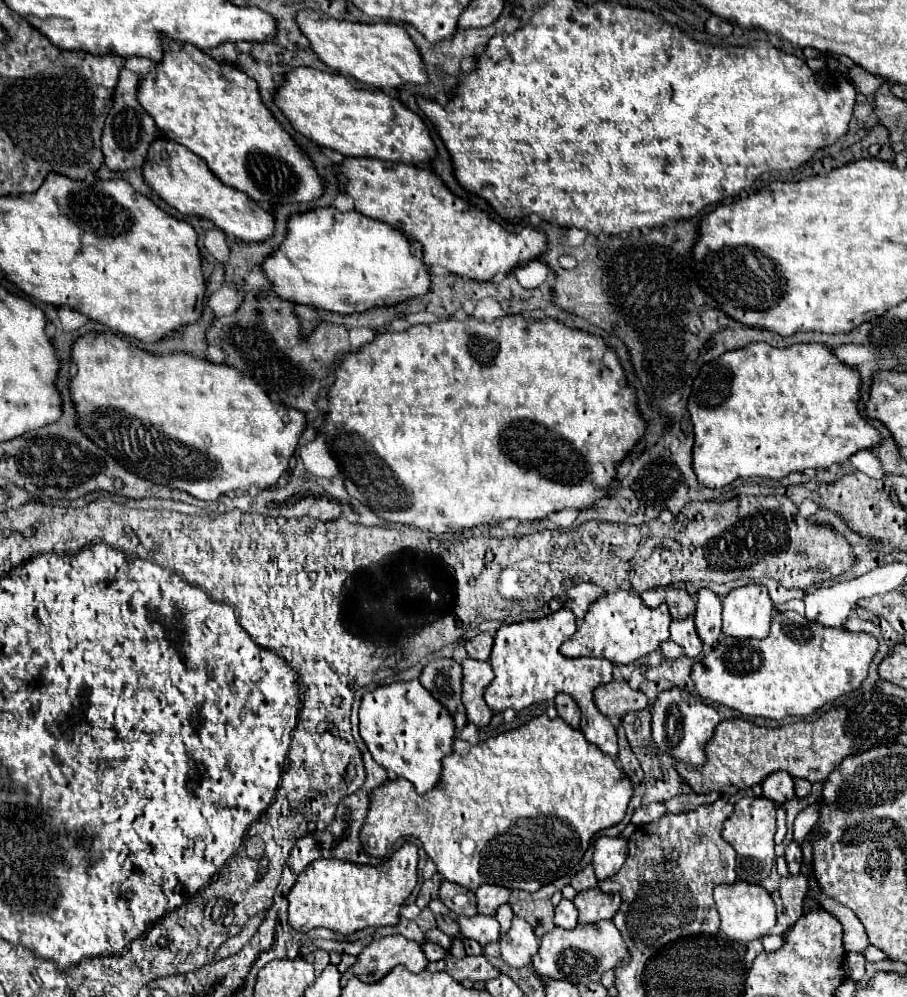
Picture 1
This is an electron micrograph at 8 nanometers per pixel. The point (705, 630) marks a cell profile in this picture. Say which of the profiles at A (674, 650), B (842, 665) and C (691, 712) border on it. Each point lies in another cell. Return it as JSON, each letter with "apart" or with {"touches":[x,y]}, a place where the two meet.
{"A":"apart","B":{"touches":[717,640]},"C":"apart"}

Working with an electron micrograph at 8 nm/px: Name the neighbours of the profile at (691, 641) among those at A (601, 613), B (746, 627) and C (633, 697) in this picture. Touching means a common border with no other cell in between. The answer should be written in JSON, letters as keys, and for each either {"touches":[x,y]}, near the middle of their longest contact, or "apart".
{"A":{"touches":[669,628]},"B":"apart","C":"apart"}

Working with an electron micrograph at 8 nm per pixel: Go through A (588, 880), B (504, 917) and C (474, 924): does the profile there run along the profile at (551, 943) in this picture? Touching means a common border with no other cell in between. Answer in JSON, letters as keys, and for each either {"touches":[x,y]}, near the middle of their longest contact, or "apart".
{"A":"apart","B":"apart","C":"apart"}

